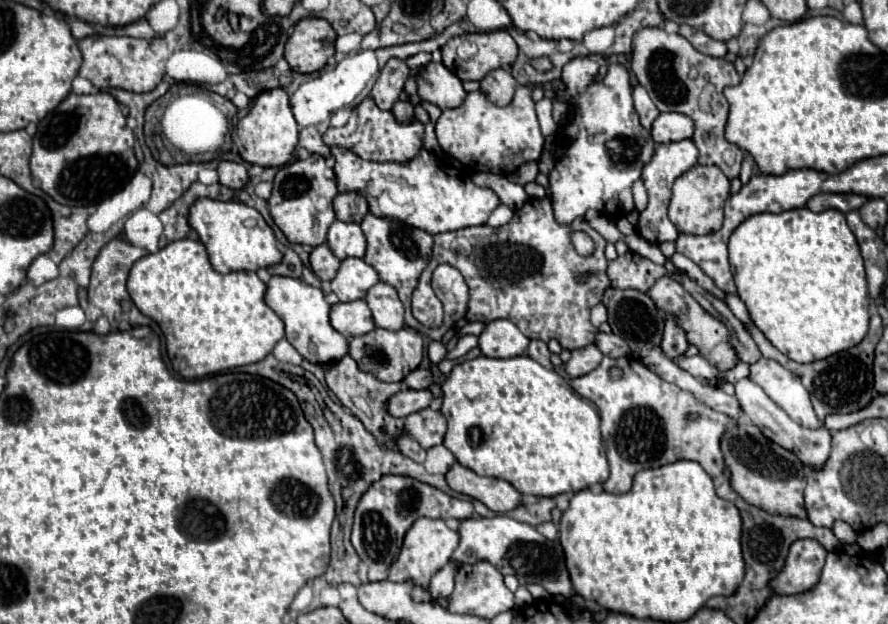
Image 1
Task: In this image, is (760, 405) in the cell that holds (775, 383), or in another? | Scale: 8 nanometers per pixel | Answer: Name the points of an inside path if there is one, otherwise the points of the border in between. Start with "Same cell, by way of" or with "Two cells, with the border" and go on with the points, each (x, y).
Two cells, with the border (750, 378), (764, 390), (764, 393), (782, 411), (786, 412), (786, 415), (792, 421), (796, 421), (796, 423), (810, 429), (821, 428)

